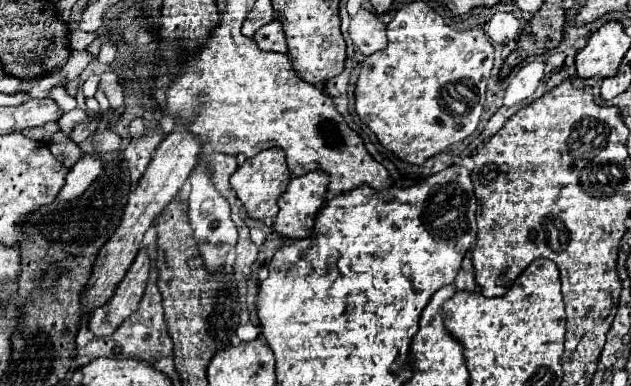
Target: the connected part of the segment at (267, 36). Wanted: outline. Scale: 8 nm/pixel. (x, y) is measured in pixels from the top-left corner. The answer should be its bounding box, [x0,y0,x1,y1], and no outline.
[255,20,287,52]

